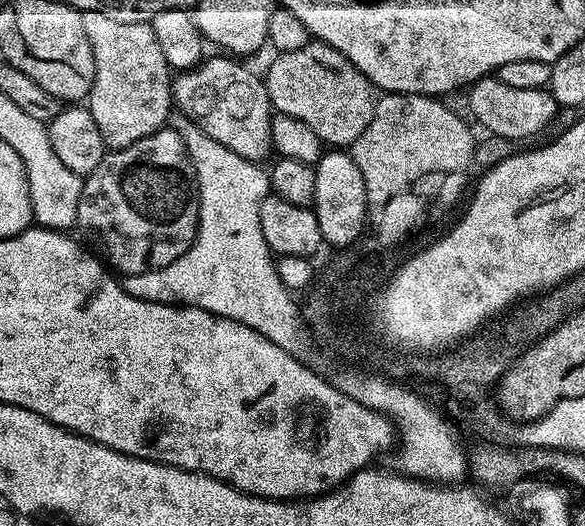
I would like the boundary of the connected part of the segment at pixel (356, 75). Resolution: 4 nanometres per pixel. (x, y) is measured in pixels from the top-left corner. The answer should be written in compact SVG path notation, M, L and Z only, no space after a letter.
M312 39L308 45L301 47L301 51L281 53L274 59L276 61L268 67L267 73L265 72L265 84L275 113L301 119L301 123L306 123L308 127L313 127L313 131L317 131L317 135L327 147L350 147L357 135L361 135L361 131L369 127L369 119L373 119L375 110L377 90L365 74L357 71L357 67L353 67L353 63L349 63L349 59L341 55L341 51Z

